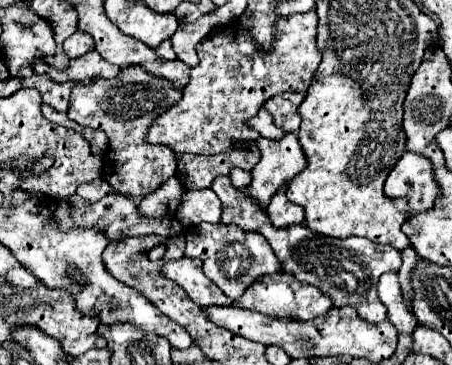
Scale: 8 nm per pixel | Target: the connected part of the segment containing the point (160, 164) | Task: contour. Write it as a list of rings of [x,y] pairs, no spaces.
[[[131,65],[121,69],[119,77],[113,79],[93,79],[89,83],[77,85],[71,91],[71,103],[67,115],[83,127],[101,129],[109,137],[109,153],[105,155],[103,179],[119,193],[127,197],[145,197],[155,191],[161,181],[175,175],[177,157],[167,145],[147,143],[147,131],[151,123],[173,107],[181,99],[181,89],[171,81],[151,75],[141,65]]]

